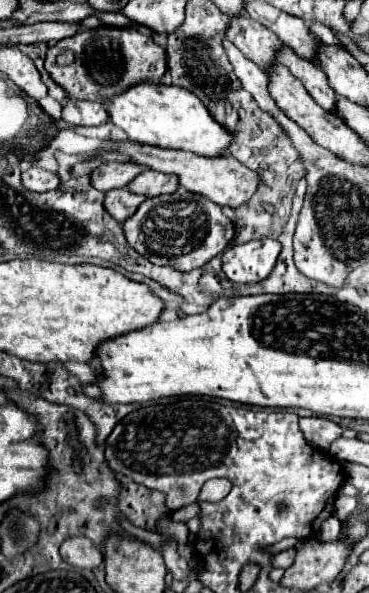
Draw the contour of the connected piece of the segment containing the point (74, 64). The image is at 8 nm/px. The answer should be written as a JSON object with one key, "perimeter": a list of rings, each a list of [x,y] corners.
{"perimeter":[[[107,27],[87,29],[49,47],[45,57],[45,69],[57,85],[61,85],[69,97],[105,103],[111,95],[133,87],[135,83],[159,83],[167,71],[165,49],[153,41],[151,35],[137,27]]]}

